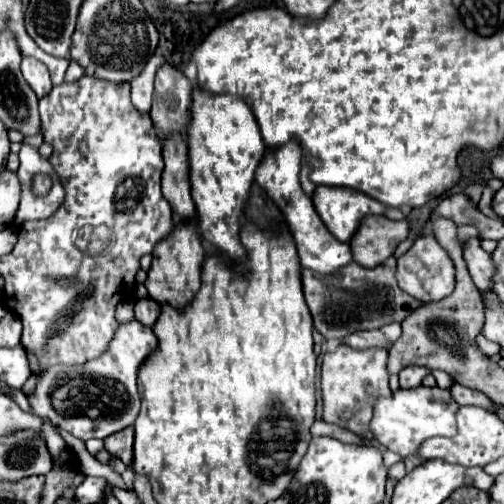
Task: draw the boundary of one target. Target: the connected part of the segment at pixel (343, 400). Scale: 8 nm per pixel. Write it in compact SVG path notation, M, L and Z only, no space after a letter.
M339 345L335 351L323 355L321 363L321 399L323 399L323 421L335 423L363 439L363 445L375 441L369 431L369 419L379 397L389 397L389 373L387 373L387 351L385 349L353 349Z

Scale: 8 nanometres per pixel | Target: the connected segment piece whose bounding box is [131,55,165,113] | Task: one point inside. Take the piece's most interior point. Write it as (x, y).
(142, 86)

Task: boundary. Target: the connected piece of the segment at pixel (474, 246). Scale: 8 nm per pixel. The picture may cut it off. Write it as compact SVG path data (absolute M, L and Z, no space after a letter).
M469 239L469 247L465 247L465 251L463 251L463 259L467 263L467 269L469 269L473 283L479 289L491 289L495 267L493 267L491 255L481 249L477 239Z

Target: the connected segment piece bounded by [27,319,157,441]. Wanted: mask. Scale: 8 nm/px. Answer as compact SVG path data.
M137 319L121 323L113 343L109 343L109 351L101 355L101 359L93 359L93 363L85 363L85 367L51 367L49 371L41 371L35 391L27 395L33 413L43 419L49 419L55 427L69 431L81 441L91 437L105 439L129 425L133 425L135 417L139 415L139 393L137 393L137 369L147 359L147 355L157 347L157 337L149 327L137 323Z

